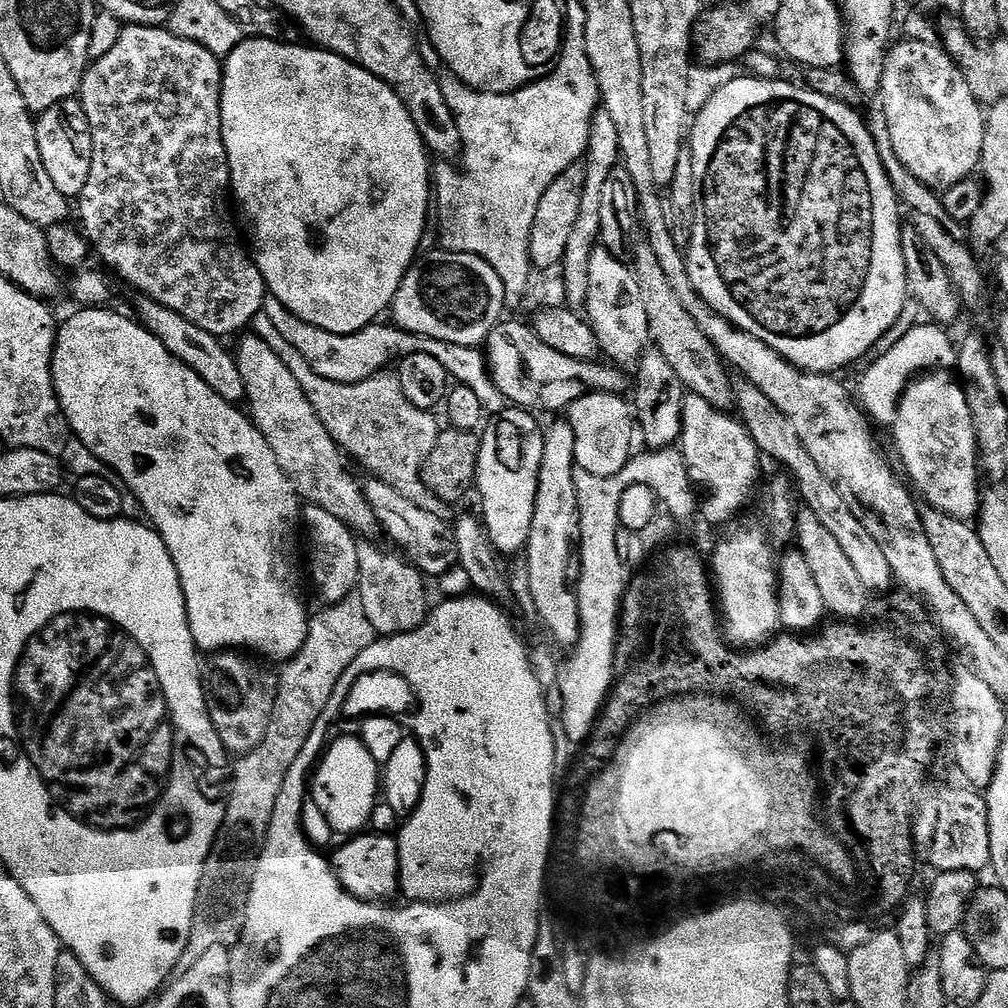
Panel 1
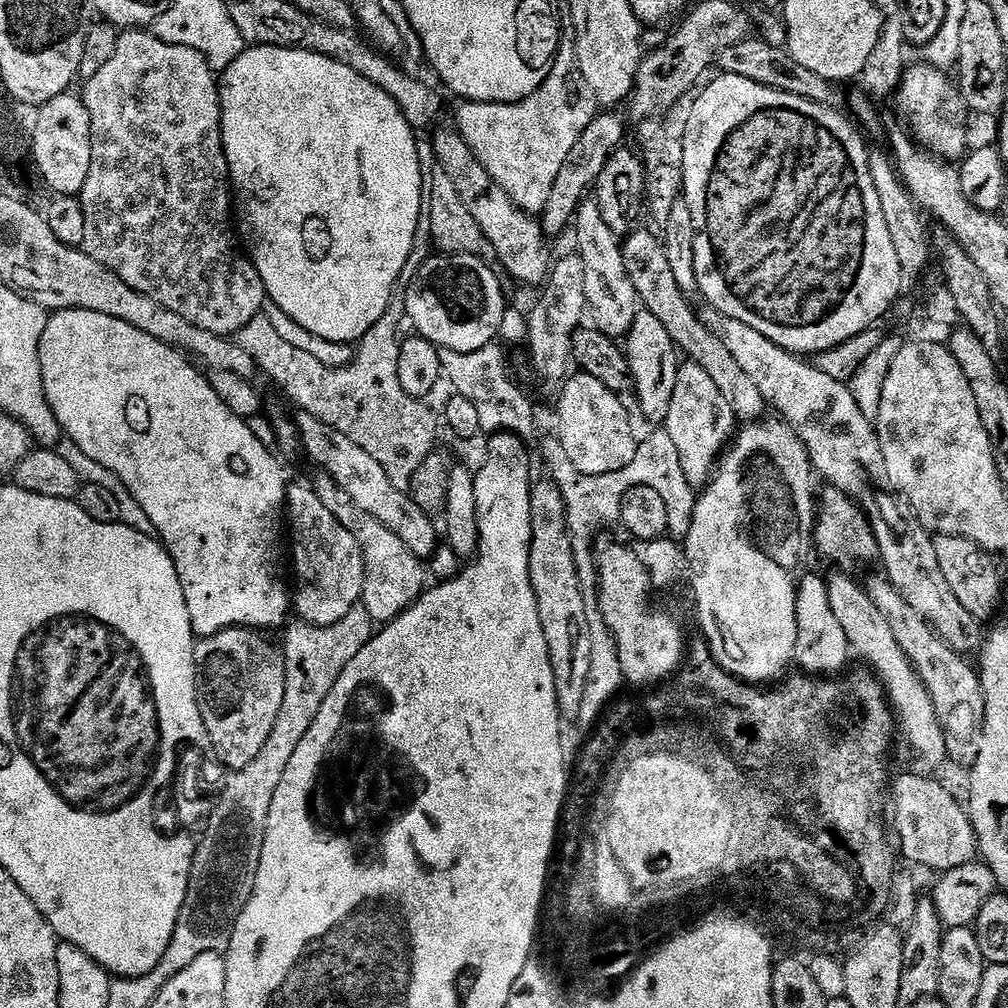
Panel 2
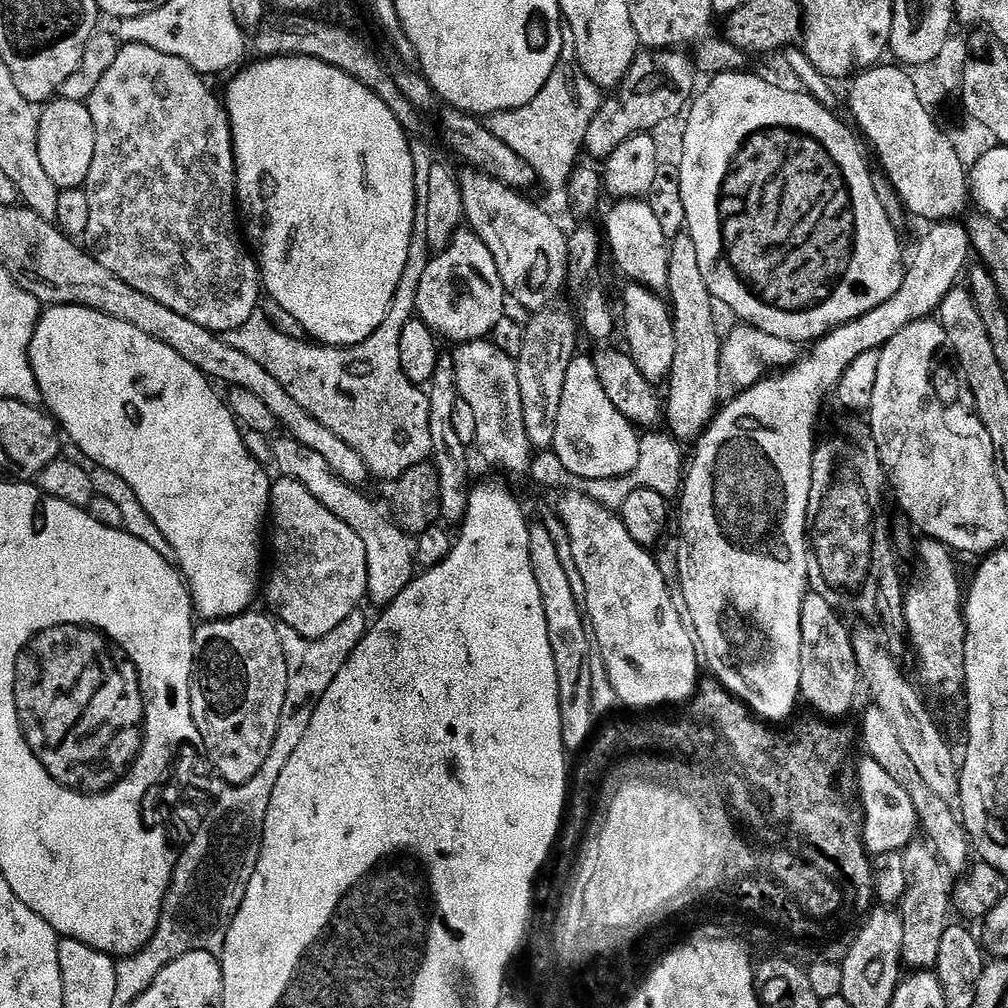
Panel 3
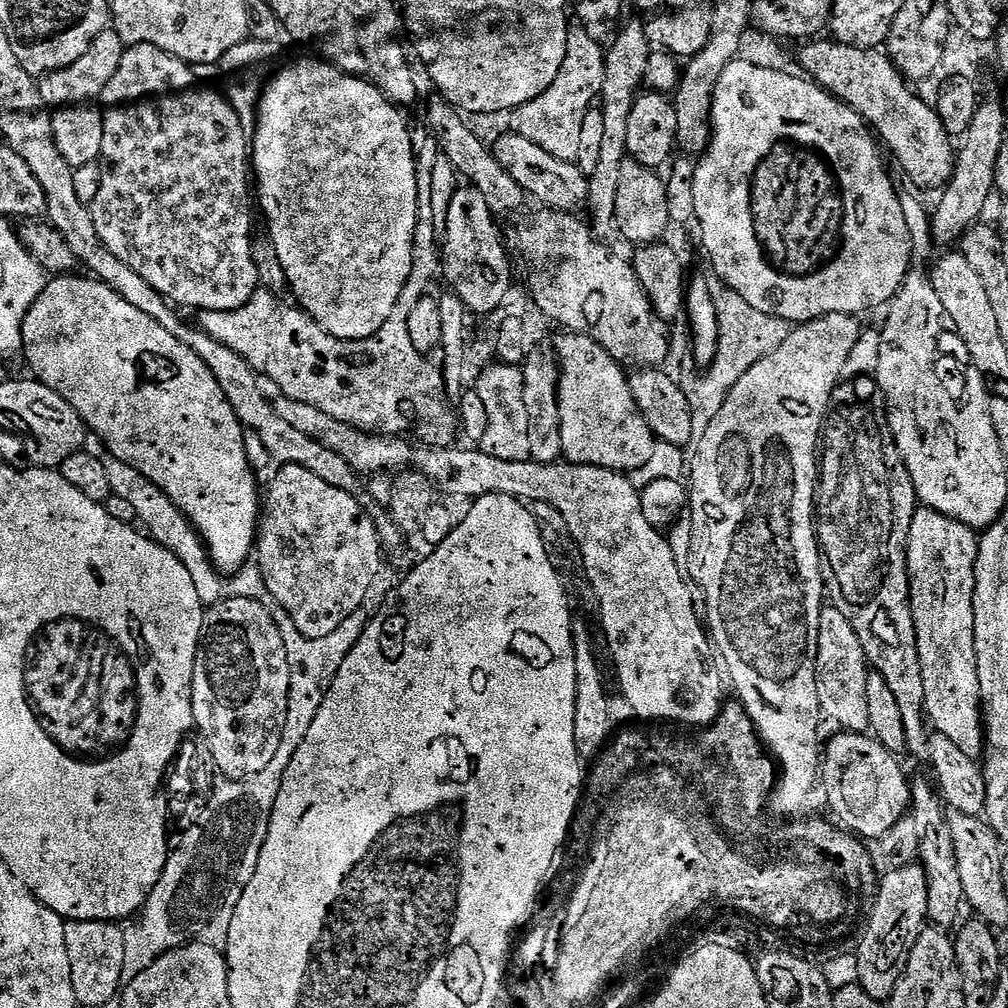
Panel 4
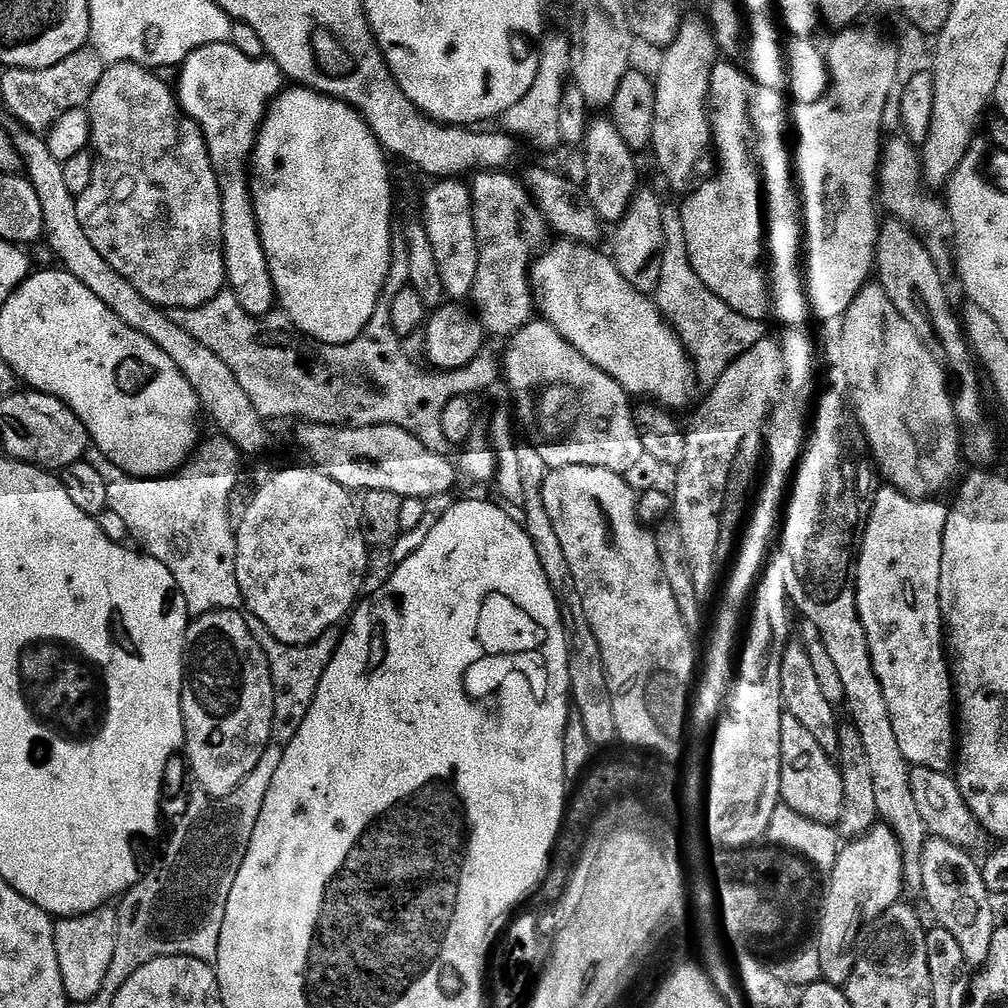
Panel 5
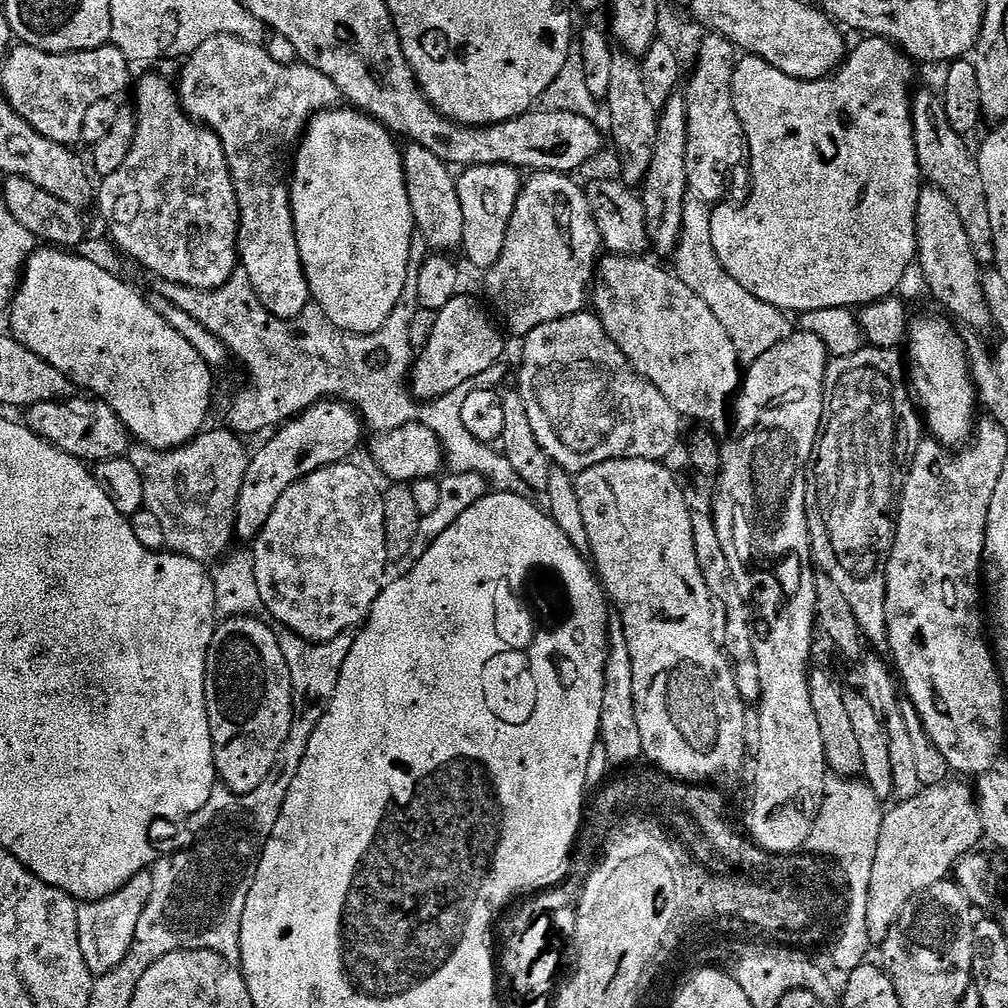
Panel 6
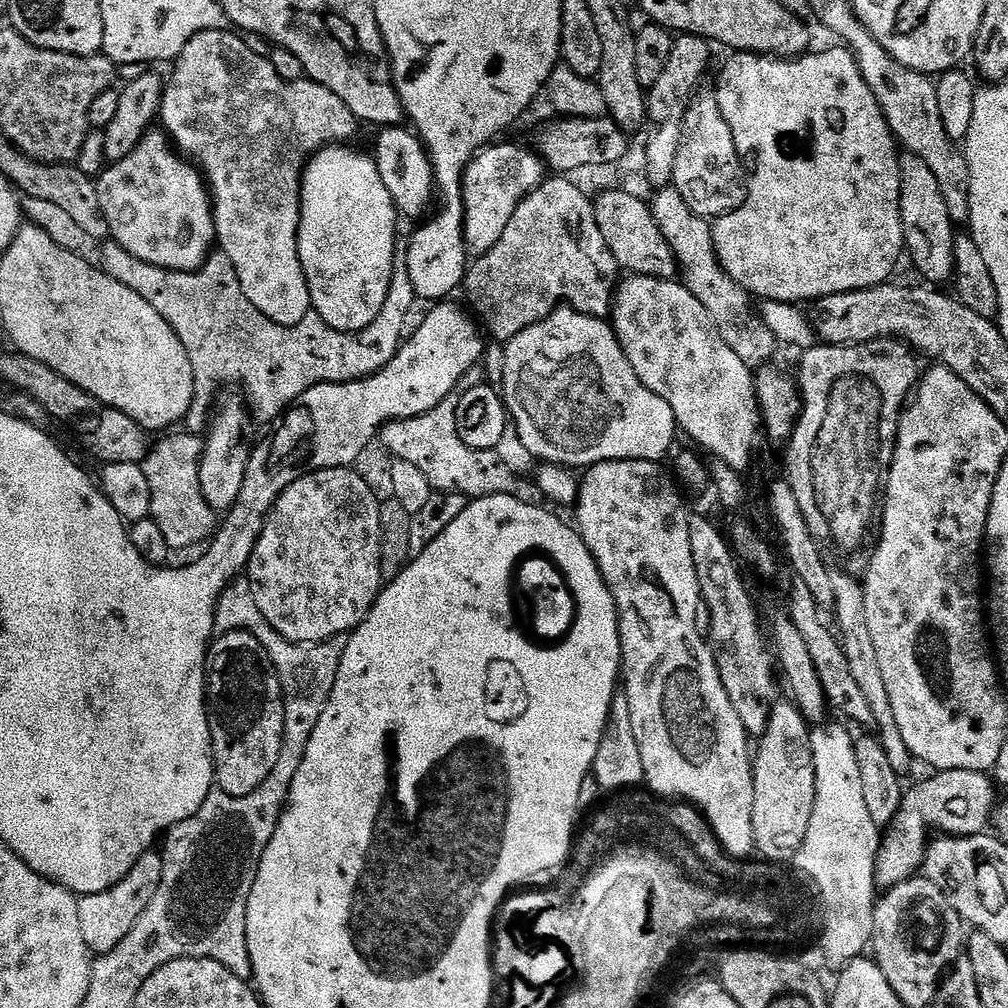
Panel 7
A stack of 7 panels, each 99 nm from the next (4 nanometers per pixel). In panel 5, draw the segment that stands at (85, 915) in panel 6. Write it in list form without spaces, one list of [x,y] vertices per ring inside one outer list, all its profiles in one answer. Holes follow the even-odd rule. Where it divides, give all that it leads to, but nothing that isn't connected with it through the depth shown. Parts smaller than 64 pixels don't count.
[[[101,910],[86,916],[64,918],[56,924],[56,949],[62,970],[64,993],[76,1004],[95,1001],[105,991],[108,971],[114,968],[114,950],[118,935],[117,913]]]

